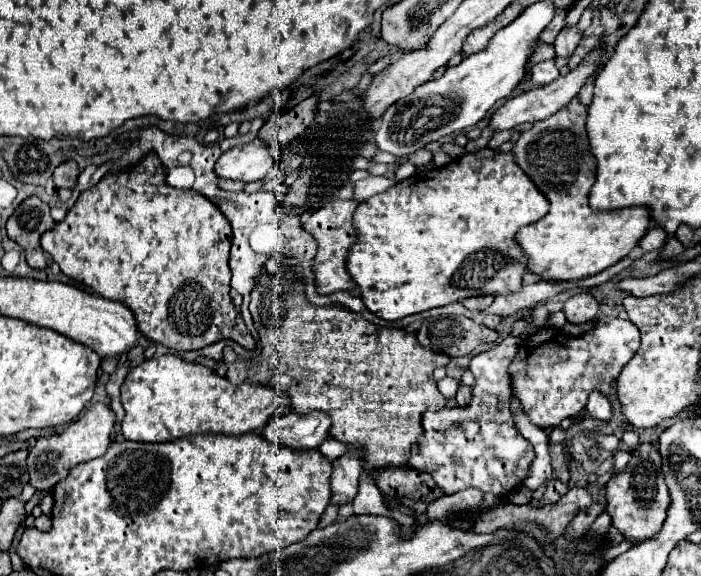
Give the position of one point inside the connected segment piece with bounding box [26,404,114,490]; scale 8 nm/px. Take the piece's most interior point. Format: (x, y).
(52, 458)

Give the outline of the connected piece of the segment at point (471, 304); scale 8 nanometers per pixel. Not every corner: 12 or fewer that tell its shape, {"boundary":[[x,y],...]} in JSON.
{"boundary":[[494,296],[466,298],[462,304],[468,310],[486,310]]}

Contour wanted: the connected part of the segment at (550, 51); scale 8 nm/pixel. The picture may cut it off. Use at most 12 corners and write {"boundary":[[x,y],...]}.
{"boundary":[[539,42],[527,64],[554,59],[553,46]]}

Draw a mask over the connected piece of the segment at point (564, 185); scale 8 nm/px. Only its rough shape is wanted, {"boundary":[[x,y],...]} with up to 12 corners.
{"boundary":[[586,106],[520,132],[516,164],[548,198],[516,232],[542,280],[626,258],[646,208],[594,212]]}

